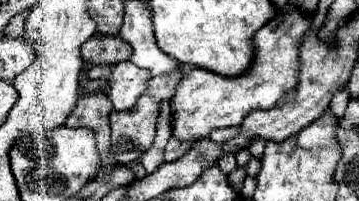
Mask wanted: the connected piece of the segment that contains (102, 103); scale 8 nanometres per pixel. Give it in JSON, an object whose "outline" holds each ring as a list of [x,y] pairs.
{"outline":[[[95,90],[95,92],[85,92],[79,96],[77,106],[67,118],[67,126],[87,126],[93,128],[97,134],[97,148],[101,152],[101,164],[103,166],[113,166],[107,162],[107,150],[109,150],[109,112],[113,110],[113,104],[109,98]]]}

